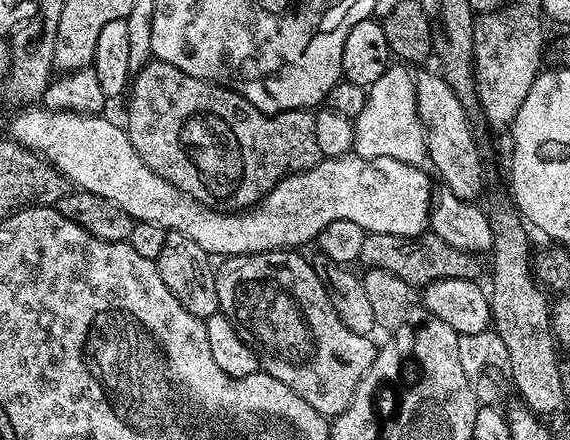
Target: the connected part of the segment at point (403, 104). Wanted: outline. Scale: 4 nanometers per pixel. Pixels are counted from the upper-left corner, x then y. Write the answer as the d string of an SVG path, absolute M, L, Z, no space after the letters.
M402 63L391 64L389 69L366 89L364 111L353 118L354 146L357 156L367 159L387 157L409 165L421 166L427 160L426 128L418 114L415 74L409 73Z

